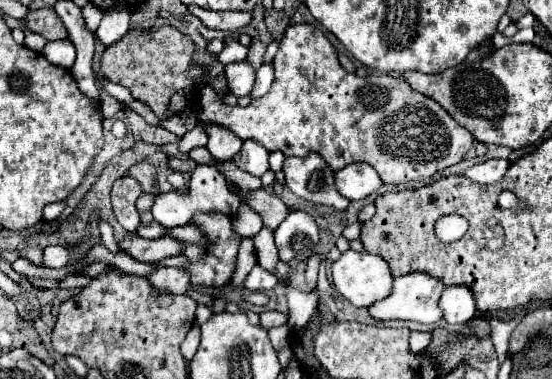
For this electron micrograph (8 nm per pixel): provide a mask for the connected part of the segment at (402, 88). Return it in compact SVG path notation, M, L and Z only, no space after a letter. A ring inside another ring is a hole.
M299 23L291 25L285 31L281 47L273 59L273 67L275 81L269 93L259 99L253 99L247 107L229 107L217 99L217 93L211 87L205 87L205 91L201 91L201 111L197 111L199 121L225 125L239 139L257 139L269 151L283 151L285 155L307 155L309 151L317 151L333 171L339 171L345 165L357 161L365 161L375 167L381 181L389 185L429 179L435 173L463 161L465 153L475 143L475 137L469 129L459 125L437 101L411 89L403 77L357 77L355 73L347 73L341 67L337 51L329 43L329 39L313 25Z

